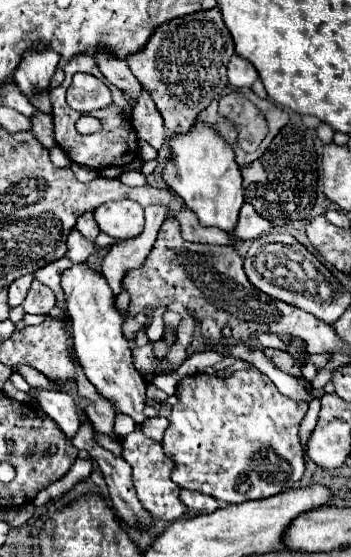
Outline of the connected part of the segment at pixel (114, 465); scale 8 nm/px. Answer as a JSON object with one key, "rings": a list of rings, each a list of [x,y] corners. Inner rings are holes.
{"rings":[[[86,420],[80,426],[80,432],[72,440],[72,444],[78,450],[86,450],[92,460],[98,462],[108,490],[110,490],[110,500],[116,512],[128,522],[128,524],[140,524],[142,528],[150,528],[150,516],[142,508],[140,500],[136,498],[134,486],[132,486],[132,468],[124,458],[116,458],[112,452],[104,450],[96,440],[94,440],[94,428]]]}

